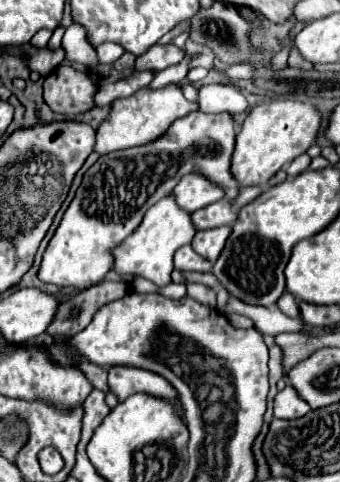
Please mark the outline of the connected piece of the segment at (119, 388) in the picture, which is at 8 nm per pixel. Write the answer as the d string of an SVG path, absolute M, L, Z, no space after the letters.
M112 366L108 368L108 386L110 392L116 394L118 402L124 402L128 396L142 392L172 402L178 414L184 412L176 398L176 390L172 390L172 386L168 386L168 380L160 378L160 374L132 368L132 366Z

